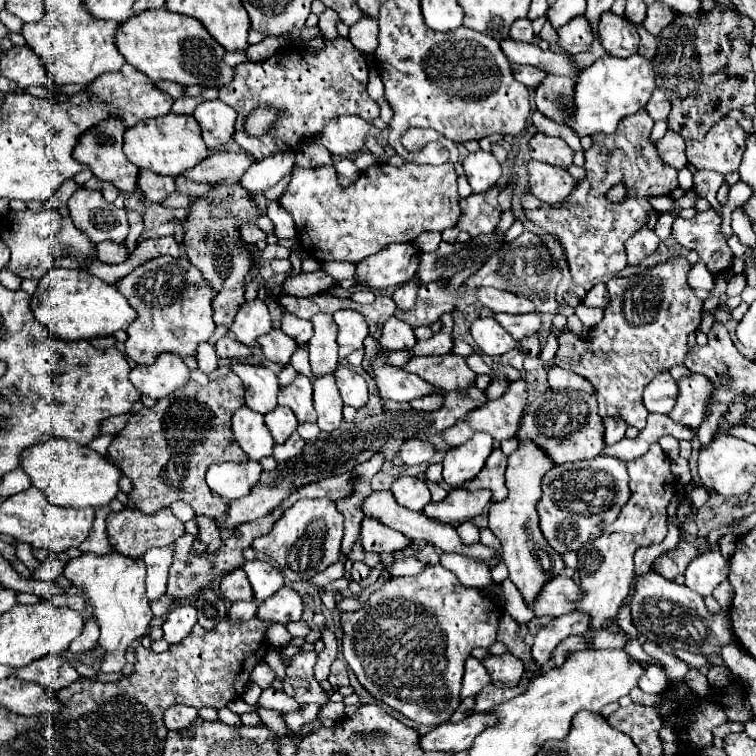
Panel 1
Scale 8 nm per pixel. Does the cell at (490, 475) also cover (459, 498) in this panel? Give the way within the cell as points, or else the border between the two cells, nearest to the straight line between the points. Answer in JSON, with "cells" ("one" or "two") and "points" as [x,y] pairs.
{"cells":"two","points":[[461,488],[466,489],[467,491],[478,491],[481,489],[488,489],[492,493],[492,503]]}

